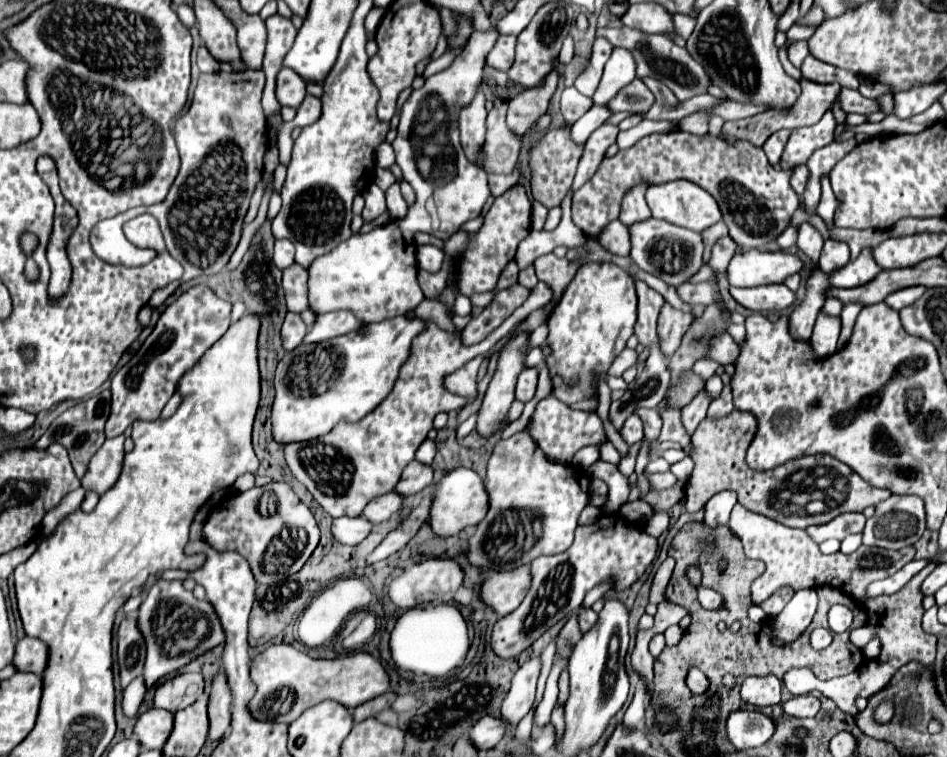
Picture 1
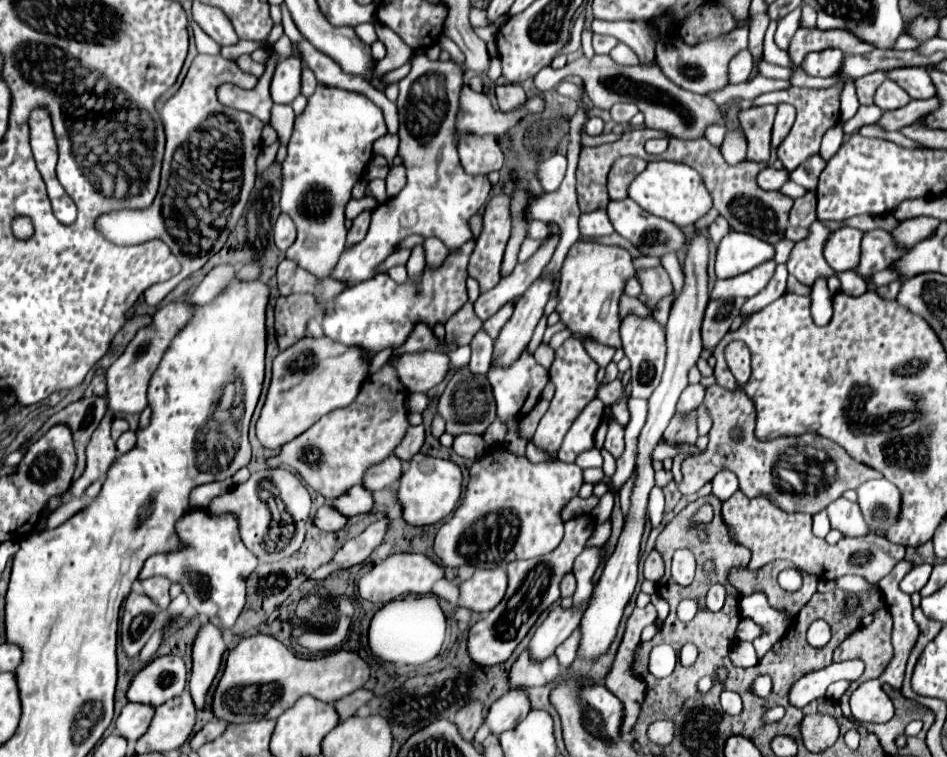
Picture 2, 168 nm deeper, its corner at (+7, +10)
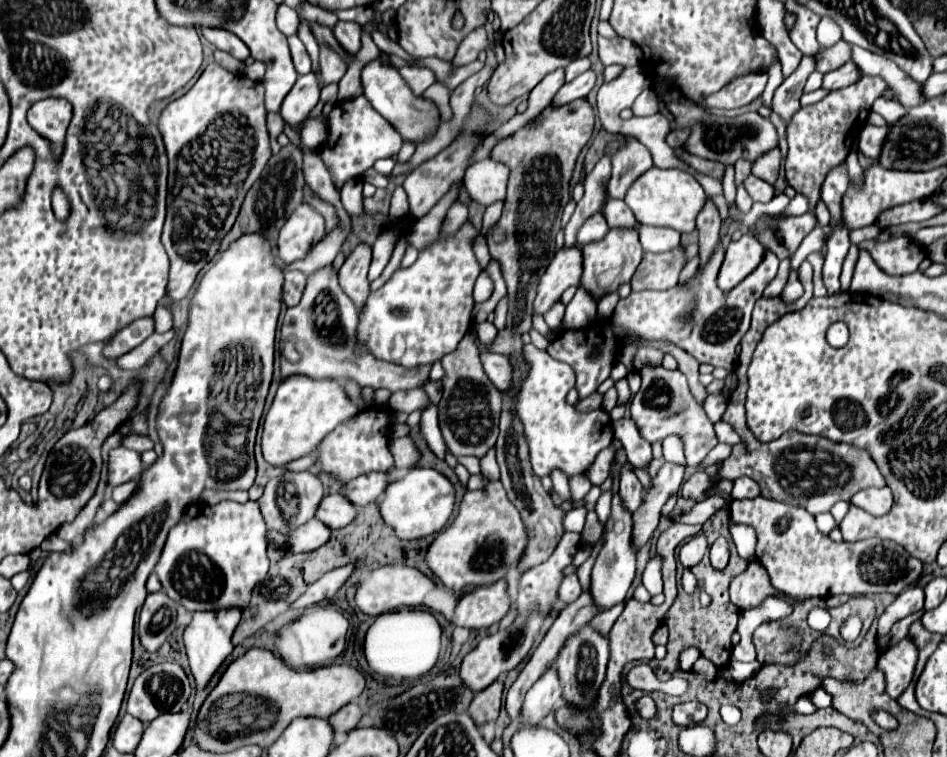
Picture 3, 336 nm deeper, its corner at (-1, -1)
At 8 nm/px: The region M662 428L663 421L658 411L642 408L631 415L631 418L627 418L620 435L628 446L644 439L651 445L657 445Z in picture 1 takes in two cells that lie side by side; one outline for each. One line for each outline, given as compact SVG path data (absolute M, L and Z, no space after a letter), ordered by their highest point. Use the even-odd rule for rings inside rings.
M642 408L636 414L643 420L644 439L650 442L651 445L657 445L663 428L663 421L658 411L656 409Z
M633 414L631 418L627 418L620 435L628 446L635 444L635 442L642 442L644 440L644 428L641 417Z

